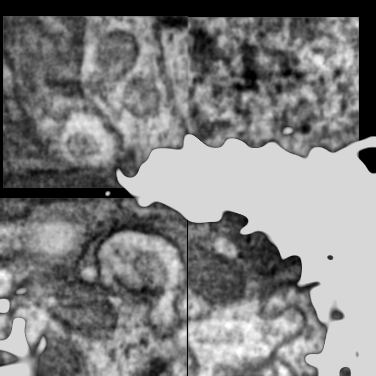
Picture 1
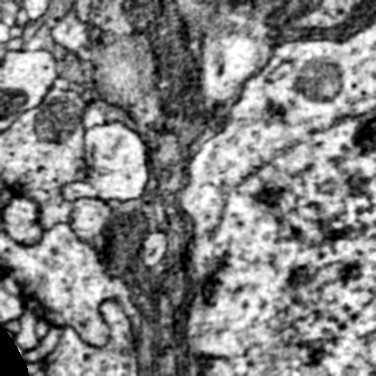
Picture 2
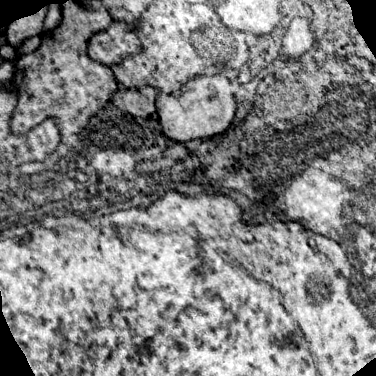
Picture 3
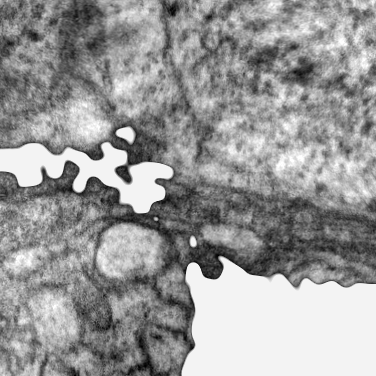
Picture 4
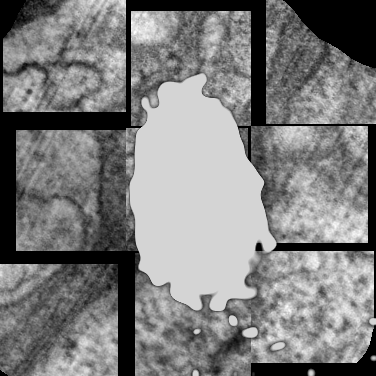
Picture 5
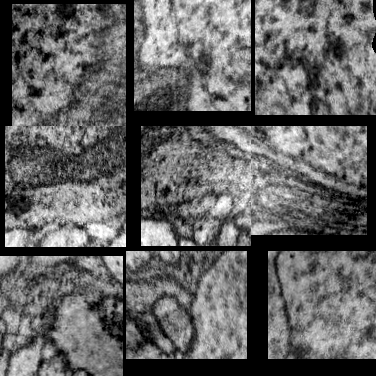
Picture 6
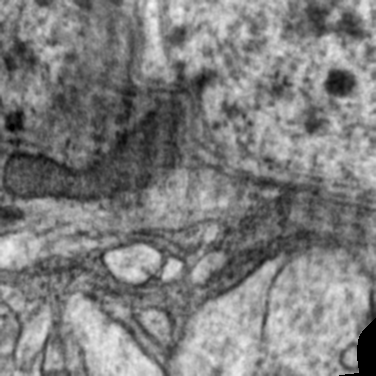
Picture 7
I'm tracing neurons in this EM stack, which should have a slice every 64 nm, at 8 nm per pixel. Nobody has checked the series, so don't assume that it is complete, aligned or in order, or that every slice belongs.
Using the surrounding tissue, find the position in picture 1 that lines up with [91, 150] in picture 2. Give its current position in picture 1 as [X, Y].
[125, 283]

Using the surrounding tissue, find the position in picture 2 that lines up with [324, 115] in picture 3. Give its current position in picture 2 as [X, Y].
[150, 32]

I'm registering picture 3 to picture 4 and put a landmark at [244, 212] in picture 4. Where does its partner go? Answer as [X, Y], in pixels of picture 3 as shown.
[126, 191]

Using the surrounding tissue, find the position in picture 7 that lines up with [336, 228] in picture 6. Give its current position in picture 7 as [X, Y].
[345, 246]

